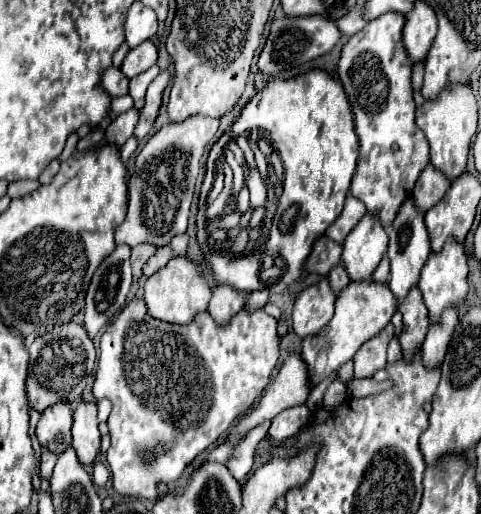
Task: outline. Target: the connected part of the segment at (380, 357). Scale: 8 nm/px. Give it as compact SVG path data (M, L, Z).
M388 324L378 336L368 340L352 358L354 360L354 376L356 378L370 378L372 372L386 366L386 346L394 336L392 324Z

